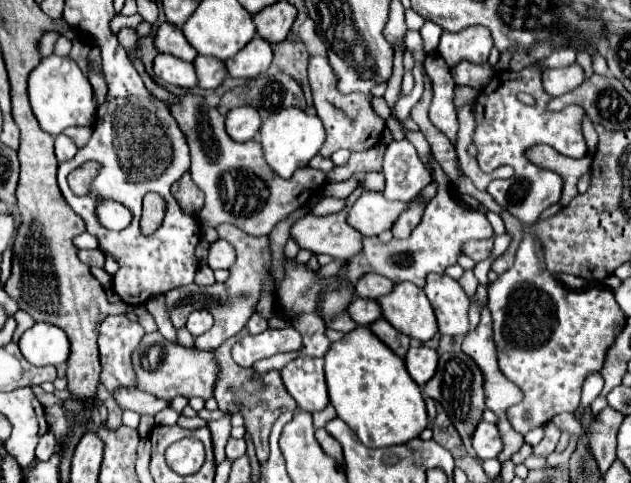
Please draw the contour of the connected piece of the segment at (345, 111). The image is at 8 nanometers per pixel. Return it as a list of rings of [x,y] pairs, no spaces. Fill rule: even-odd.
[[[311,56],[309,58],[309,84],[311,84],[311,92],[313,92],[313,106],[315,106],[317,116],[323,120],[323,126],[327,130],[327,140],[319,150],[319,154],[325,158],[329,158],[339,148],[347,148],[351,152],[369,150],[379,142],[381,132],[385,128],[385,120],[381,120],[373,112],[369,96],[365,96],[365,94],[341,94],[337,90],[335,82],[337,80],[333,78],[333,72],[331,72],[327,58],[325,56]]]

